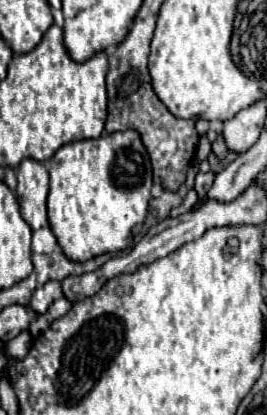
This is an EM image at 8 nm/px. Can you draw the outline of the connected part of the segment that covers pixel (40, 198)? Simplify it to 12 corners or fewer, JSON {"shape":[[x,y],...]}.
{"shape":[[36,159],[18,169],[18,201],[32,229],[48,225],[48,171]]}

